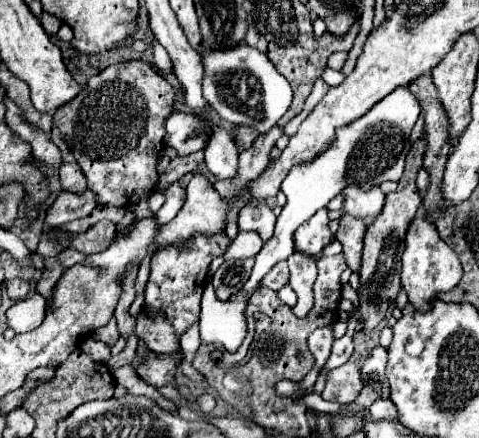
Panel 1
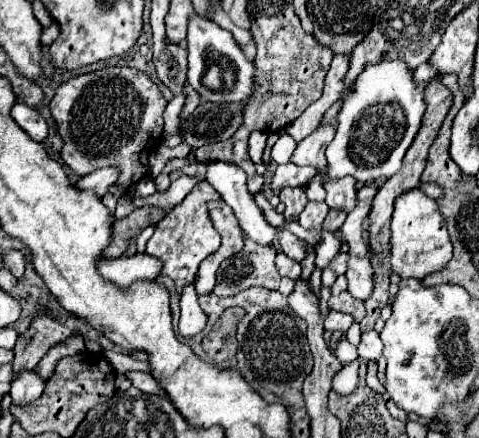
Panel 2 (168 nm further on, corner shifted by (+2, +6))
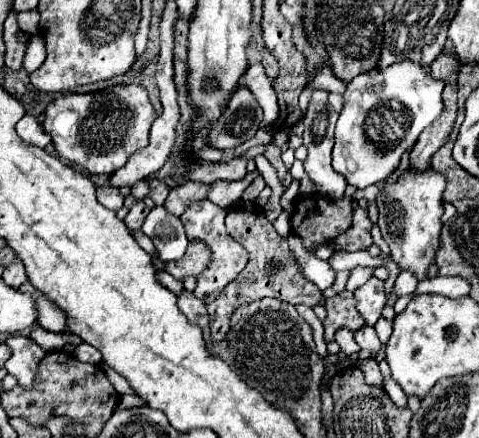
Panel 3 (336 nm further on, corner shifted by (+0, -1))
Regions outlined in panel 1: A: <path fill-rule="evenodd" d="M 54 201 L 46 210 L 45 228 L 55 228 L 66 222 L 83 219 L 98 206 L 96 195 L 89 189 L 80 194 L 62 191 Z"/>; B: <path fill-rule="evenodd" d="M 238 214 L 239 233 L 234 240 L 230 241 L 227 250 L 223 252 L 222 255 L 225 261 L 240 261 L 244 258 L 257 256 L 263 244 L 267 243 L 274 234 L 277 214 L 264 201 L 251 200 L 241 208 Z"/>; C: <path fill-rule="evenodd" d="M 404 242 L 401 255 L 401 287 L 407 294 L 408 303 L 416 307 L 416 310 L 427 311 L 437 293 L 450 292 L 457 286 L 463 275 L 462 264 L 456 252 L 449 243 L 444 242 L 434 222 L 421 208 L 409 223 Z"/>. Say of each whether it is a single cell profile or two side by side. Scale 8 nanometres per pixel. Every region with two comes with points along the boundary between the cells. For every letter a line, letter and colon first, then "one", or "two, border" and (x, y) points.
A: one
B: two, border (239, 231), (253, 231), (264, 242)
C: one

